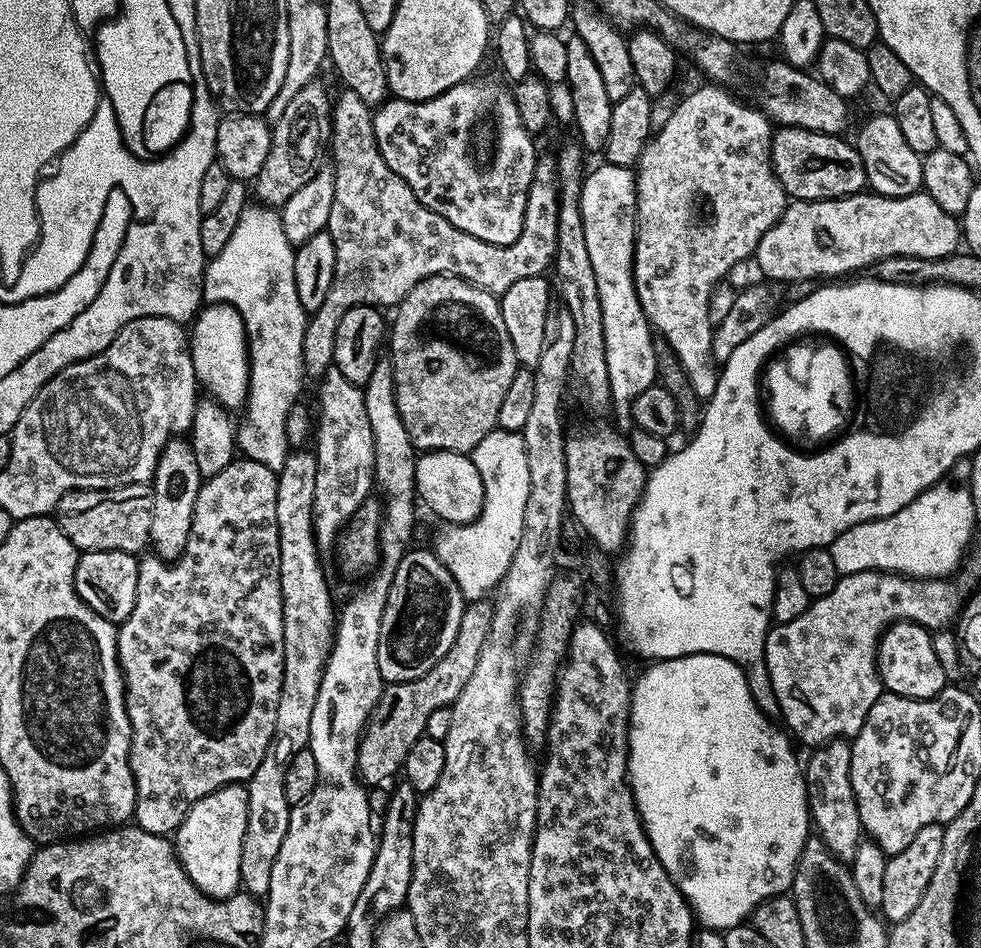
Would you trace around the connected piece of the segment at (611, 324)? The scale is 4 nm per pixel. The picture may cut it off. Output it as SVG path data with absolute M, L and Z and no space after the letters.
M600 162L593 172L591 169L585 175L583 182L582 230L586 230L586 250L590 253L590 266L594 266L594 282L598 282L611 403L628 410L642 390L650 390L657 383L652 345L654 329L638 302L634 282L636 174L632 168Z

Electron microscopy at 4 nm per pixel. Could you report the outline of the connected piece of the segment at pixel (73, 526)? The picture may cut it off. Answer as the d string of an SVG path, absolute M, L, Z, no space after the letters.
M128 484L107 489L80 489L59 500L55 517L63 533L79 551L118 550L141 553L149 545L153 522L153 490L148 484Z

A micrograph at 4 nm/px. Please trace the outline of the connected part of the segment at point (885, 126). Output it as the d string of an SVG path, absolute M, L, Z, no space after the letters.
M895 115L870 117L854 137L854 143L866 166L867 187L875 195L902 198L923 189L924 162L921 153L910 150L902 130L898 130Z

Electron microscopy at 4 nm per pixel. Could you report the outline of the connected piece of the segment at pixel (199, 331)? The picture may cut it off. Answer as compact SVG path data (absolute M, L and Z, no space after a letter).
M205 303L192 326L190 347L199 387L224 408L243 409L248 398L248 335L242 314L228 304Z

